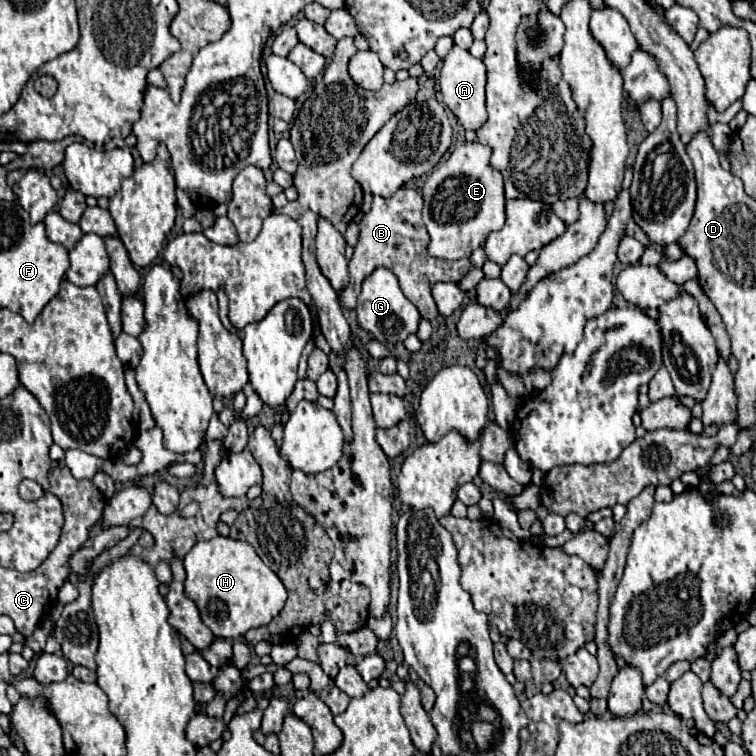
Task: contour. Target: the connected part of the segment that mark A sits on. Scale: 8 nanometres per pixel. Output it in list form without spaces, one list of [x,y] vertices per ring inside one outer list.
[[[453,46],[449,50],[449,54],[443,58],[439,86],[441,86],[443,102],[457,116],[457,120],[463,124],[463,128],[477,130],[487,120],[487,112],[485,112],[485,64],[479,58],[471,56],[469,50],[463,50],[459,46]]]

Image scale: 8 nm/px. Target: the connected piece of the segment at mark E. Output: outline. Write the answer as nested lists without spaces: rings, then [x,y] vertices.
[[[461,142],[449,152],[445,162],[439,162],[423,184],[423,222],[429,230],[429,254],[445,260],[469,258],[479,248],[487,234],[505,224],[505,192],[503,176],[489,164],[491,148],[477,142]]]

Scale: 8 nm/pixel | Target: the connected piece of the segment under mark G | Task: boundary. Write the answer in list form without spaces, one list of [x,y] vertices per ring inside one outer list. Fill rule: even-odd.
[[[377,268],[375,272],[371,272],[365,278],[355,312],[357,312],[359,326],[365,332],[369,332],[375,340],[379,340],[381,344],[387,344],[387,346],[403,342],[409,334],[415,334],[419,320],[421,320],[417,308],[401,292],[397,276],[387,268]]]

